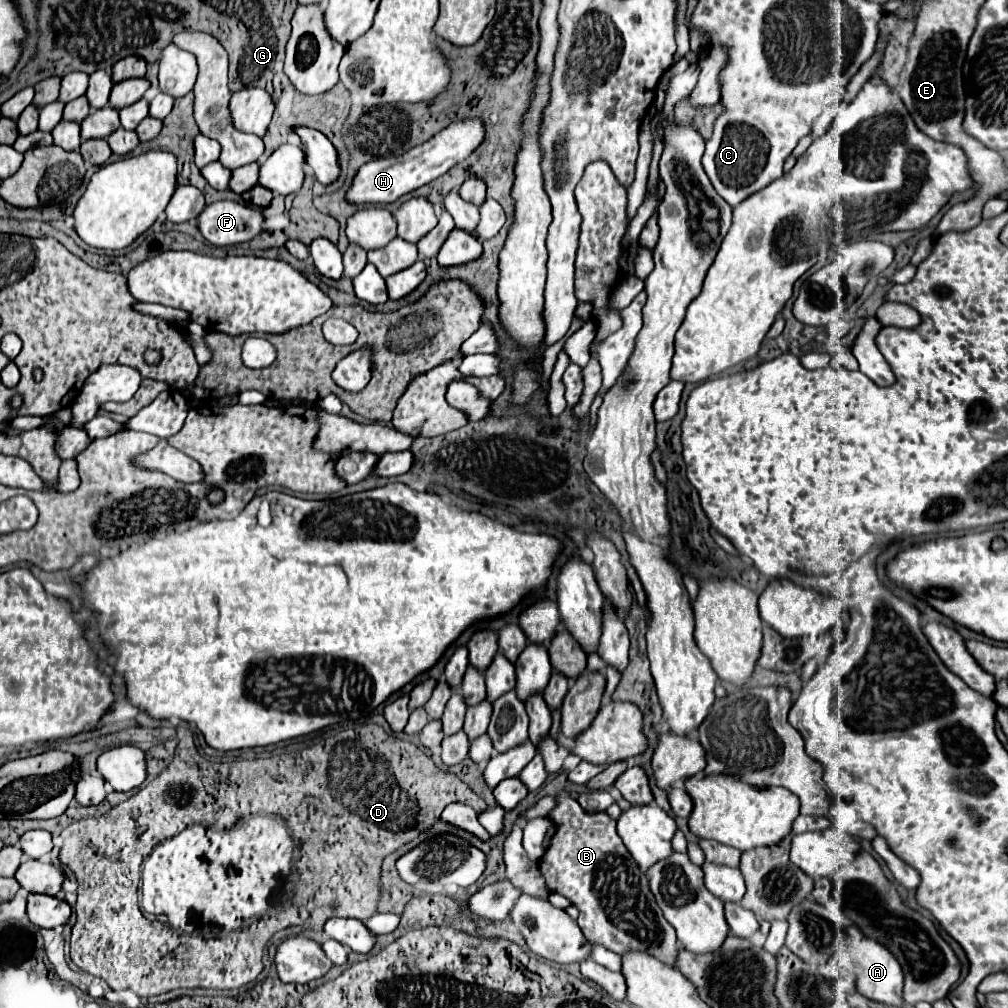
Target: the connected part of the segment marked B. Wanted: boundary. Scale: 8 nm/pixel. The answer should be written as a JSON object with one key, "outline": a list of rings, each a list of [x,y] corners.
{"outline":[[[569,794],[559,796],[559,806],[549,814],[549,818],[557,824],[557,832],[551,838],[551,846],[539,860],[539,870],[547,880],[547,886],[551,892],[557,892],[573,902],[573,906],[579,908],[577,924],[583,930],[585,938],[589,942],[597,942],[605,946],[607,950],[615,954],[627,954],[627,952],[647,952],[655,956],[659,962],[677,968],[677,940],[675,930],[669,926],[669,922],[663,918],[661,908],[657,906],[651,890],[649,880],[641,870],[637,870],[637,864],[633,858],[629,858],[629,850],[625,850],[617,830],[615,820],[611,820],[605,812],[589,814],[585,812],[577,800],[573,800]]]}

